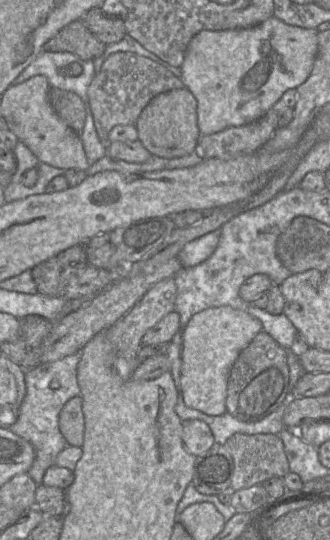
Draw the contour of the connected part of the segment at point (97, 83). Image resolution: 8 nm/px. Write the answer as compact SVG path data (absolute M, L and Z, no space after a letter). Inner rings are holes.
M116 52L103 63L88 88L89 103L96 132L108 143L109 132L116 125L135 125L141 111L156 95L185 87L182 80L155 61L134 52Z

